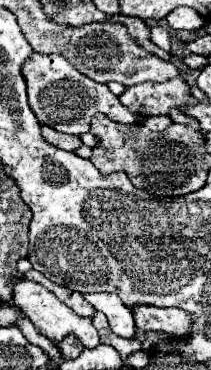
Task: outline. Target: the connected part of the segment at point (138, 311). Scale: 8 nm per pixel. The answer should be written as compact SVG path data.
M136 305L132 309L136 329L164 331L170 335L188 335L192 329L192 315L182 309L160 309L150 305Z

